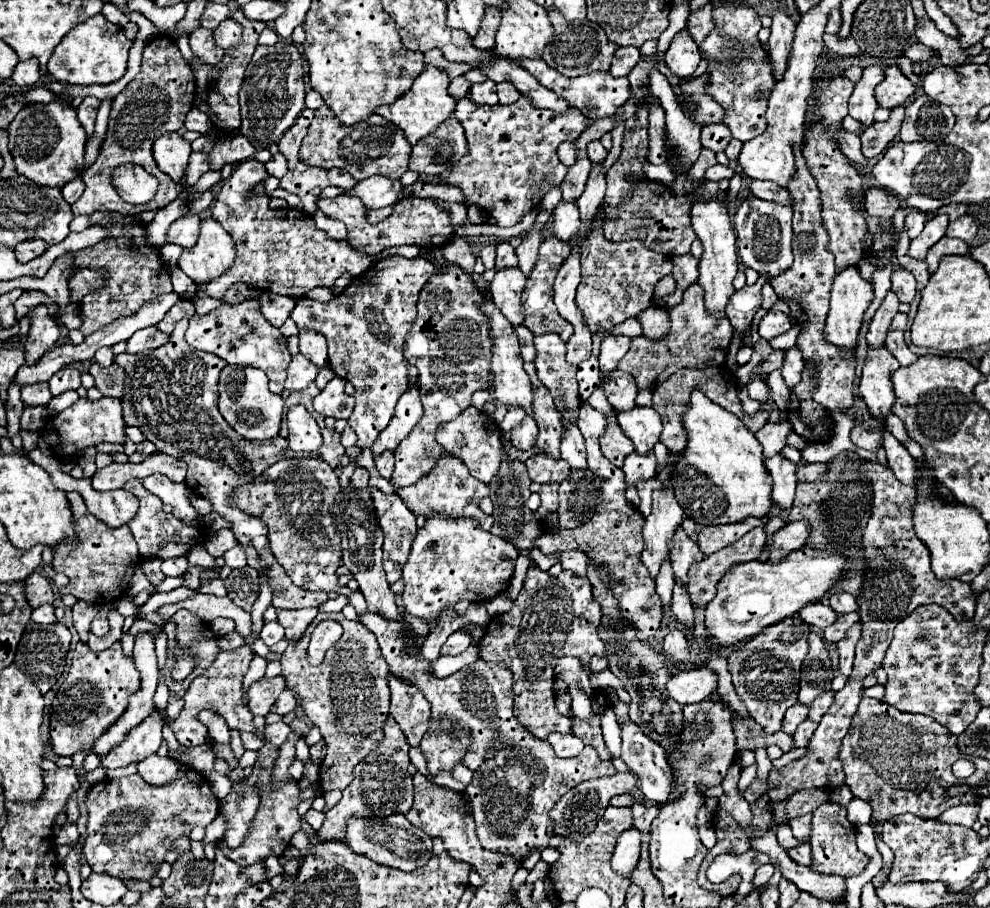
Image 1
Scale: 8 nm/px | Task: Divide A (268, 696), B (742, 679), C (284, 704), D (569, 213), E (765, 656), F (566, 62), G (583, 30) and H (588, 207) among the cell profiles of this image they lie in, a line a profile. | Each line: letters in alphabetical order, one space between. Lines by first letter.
A
B E
C
D
F G
H

